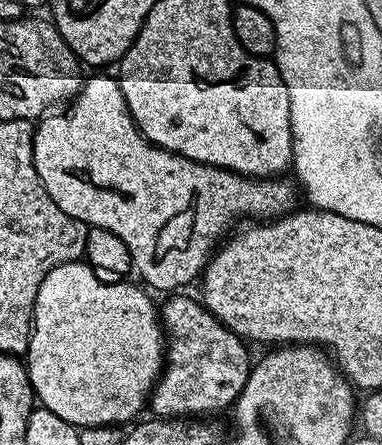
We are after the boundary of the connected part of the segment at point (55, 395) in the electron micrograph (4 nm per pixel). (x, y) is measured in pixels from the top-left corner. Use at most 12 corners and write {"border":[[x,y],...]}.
{"border":[[62,264],[27,373],[65,422],[126,425],[165,363],[146,287]]}

